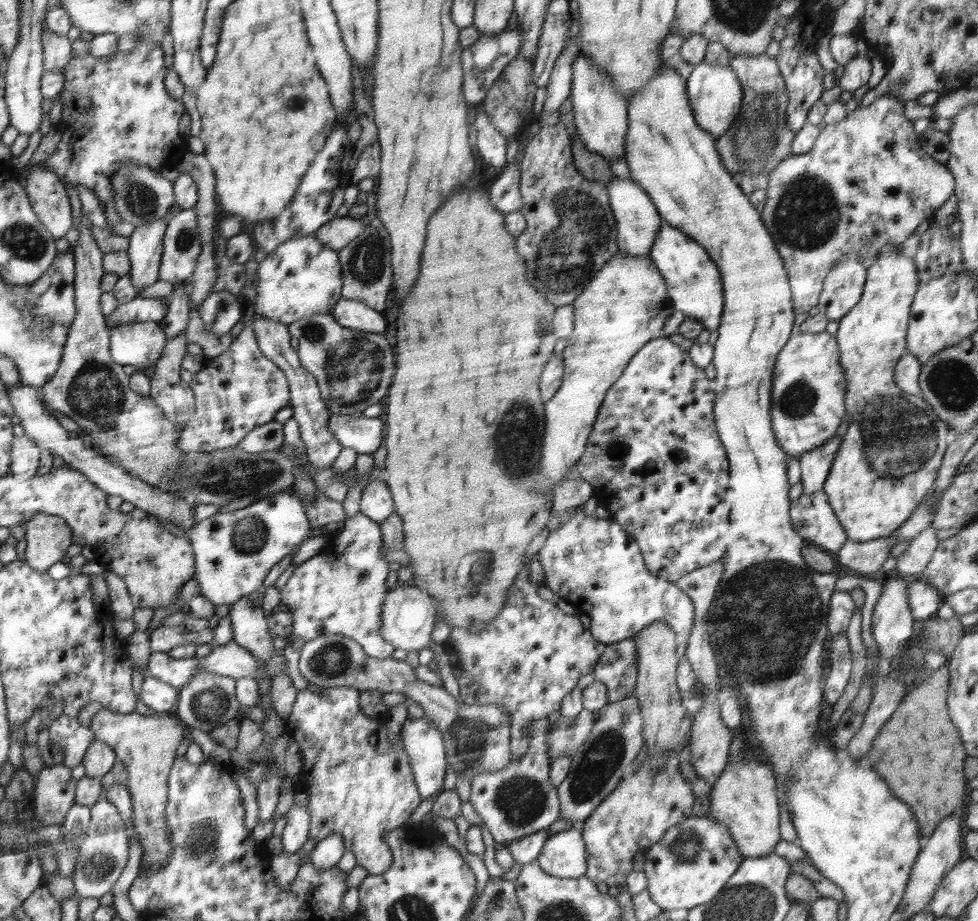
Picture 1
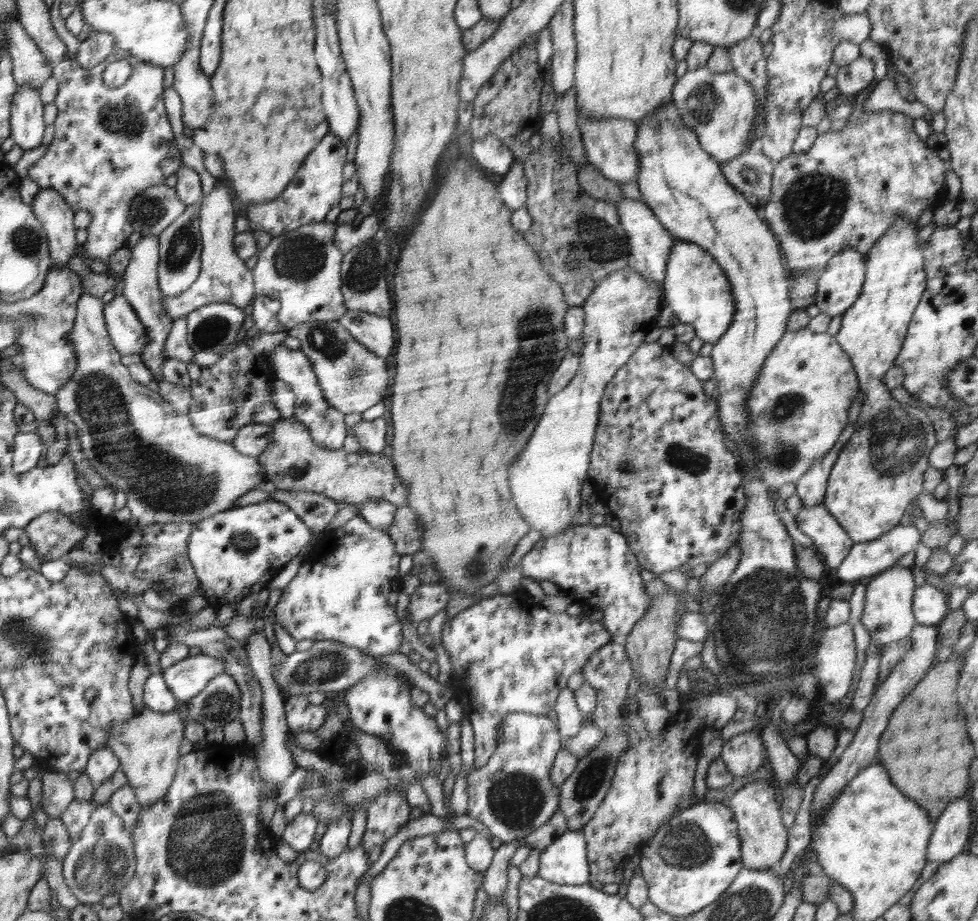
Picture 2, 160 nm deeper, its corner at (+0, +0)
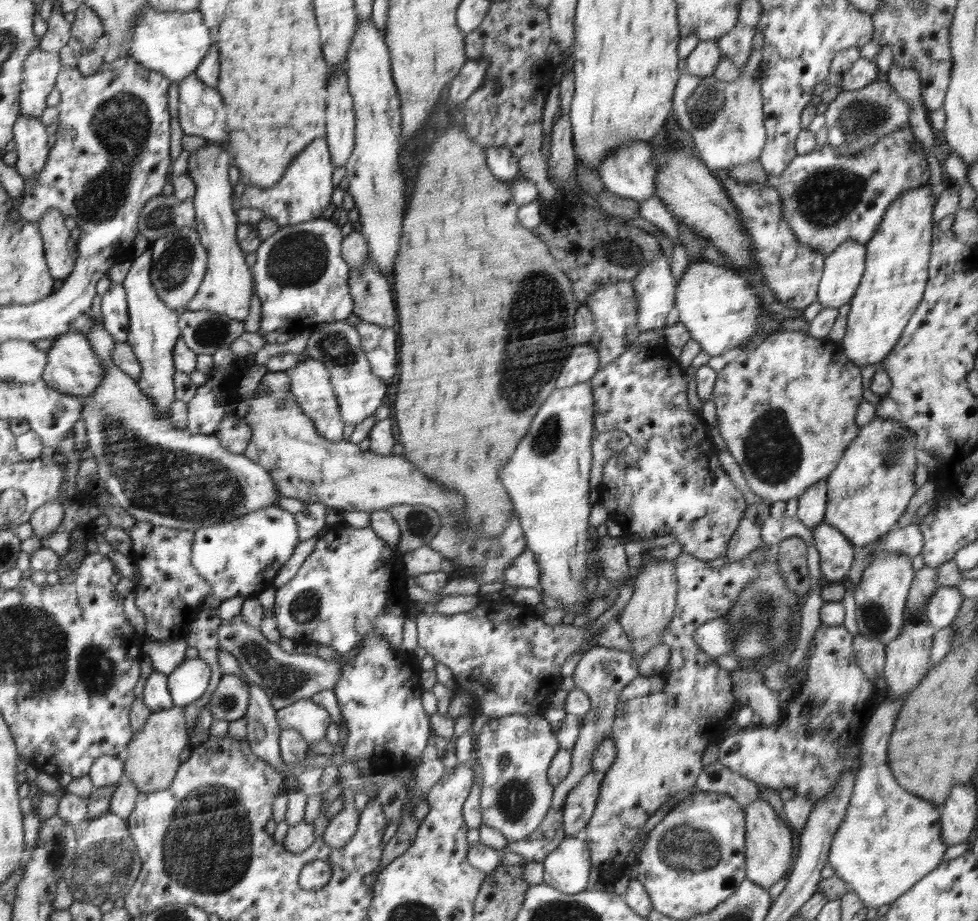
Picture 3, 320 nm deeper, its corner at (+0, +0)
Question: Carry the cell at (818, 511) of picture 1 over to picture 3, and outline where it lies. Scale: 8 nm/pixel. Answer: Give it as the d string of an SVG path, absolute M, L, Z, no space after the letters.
M825 521L817 524L812 532L820 556L821 576L832 584L845 582L853 563L855 546L836 527Z

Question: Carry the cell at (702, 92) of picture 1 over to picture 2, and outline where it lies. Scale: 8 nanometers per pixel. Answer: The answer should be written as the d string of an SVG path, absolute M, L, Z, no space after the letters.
M708 67L688 69L675 82L671 98L684 126L696 133L699 145L721 164L740 156L751 146L759 100L753 86L733 70L718 73Z

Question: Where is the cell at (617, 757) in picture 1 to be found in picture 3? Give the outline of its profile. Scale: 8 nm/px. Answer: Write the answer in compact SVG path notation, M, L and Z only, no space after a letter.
M590 771L578 786L568 793L563 810L565 837L581 836L594 812L600 790L599 772Z

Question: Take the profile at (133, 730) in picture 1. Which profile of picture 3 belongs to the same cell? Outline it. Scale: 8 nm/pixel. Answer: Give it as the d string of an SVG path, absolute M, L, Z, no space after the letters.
M172 706L171 709L150 714L144 727L135 731L130 745L123 754L123 779L134 782L139 793L152 794L168 790L176 778L180 766L180 753L188 746L184 707Z

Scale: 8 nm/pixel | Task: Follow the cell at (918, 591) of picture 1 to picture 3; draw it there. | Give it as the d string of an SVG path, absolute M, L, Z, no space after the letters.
M938 586L925 607L928 622L936 631L950 627L962 603L962 593L956 587Z

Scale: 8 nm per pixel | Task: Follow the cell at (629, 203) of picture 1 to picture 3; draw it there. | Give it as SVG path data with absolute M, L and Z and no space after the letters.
M663 250L654 262L642 267L632 284L638 305L635 326L642 334L650 330L664 333L666 316L674 307L677 282L672 276L671 262Z

